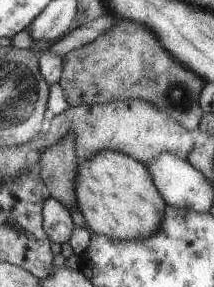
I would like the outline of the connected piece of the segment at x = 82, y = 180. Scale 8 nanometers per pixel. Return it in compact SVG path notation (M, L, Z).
M117 150L79 157L75 198L88 228L95 234L102 233L115 240L143 240L159 232L167 208L146 165Z

